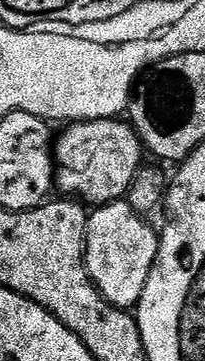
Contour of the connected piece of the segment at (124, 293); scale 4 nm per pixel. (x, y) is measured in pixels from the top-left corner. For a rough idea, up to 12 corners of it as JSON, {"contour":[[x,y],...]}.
{"contour":[[126,200],[92,208],[87,274],[138,306],[160,234]]}

